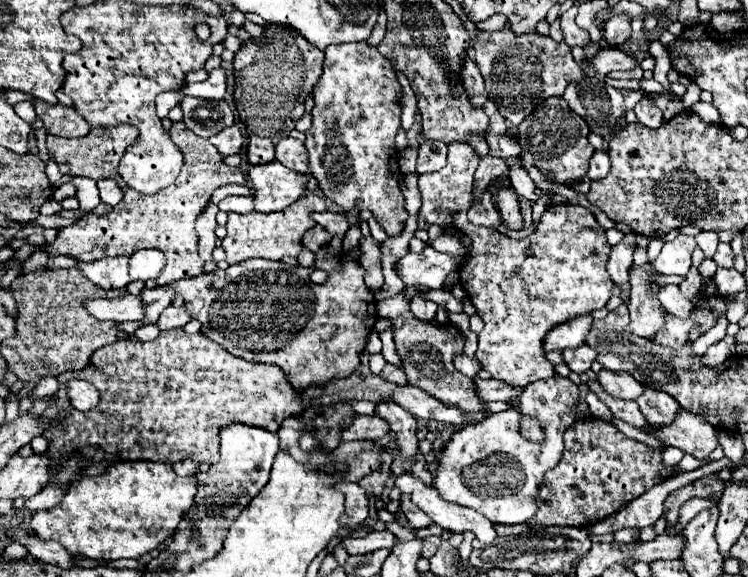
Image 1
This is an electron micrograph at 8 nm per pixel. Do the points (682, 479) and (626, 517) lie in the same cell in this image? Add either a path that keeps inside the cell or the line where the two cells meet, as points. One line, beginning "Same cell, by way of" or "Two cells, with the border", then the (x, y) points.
Same cell, by way of (652, 496)

